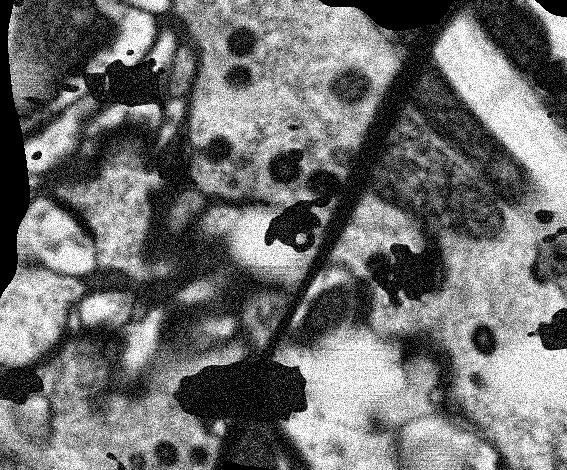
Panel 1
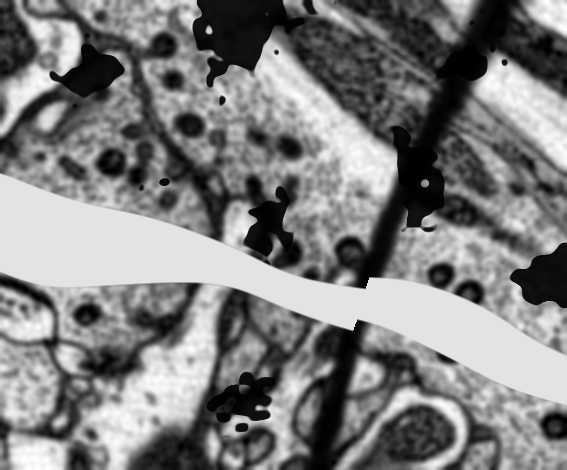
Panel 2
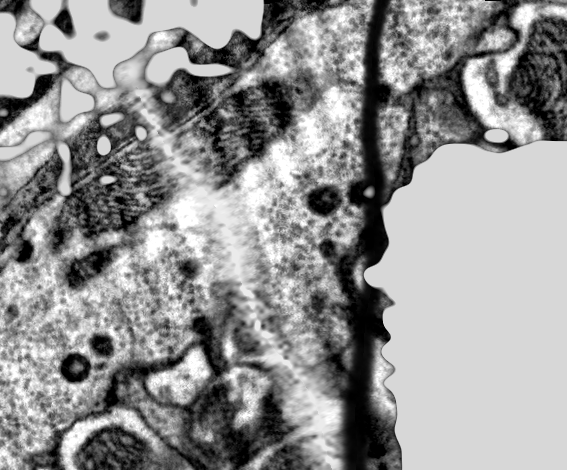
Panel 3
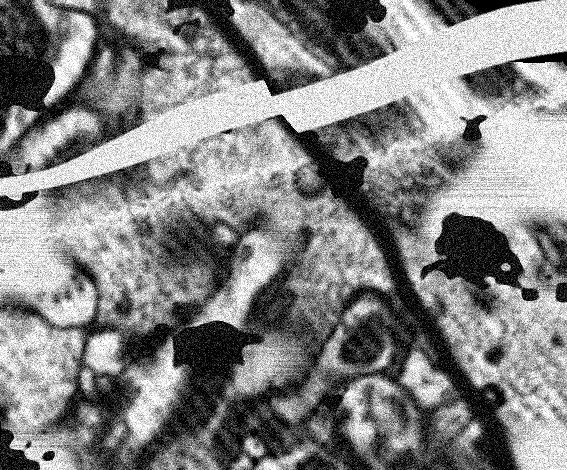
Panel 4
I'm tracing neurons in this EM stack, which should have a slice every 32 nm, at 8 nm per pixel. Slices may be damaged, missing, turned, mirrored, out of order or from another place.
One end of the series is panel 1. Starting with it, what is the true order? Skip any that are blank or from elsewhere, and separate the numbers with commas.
1, 4, 3, 2

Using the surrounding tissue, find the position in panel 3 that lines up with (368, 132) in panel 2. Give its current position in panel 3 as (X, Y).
(233, 182)

